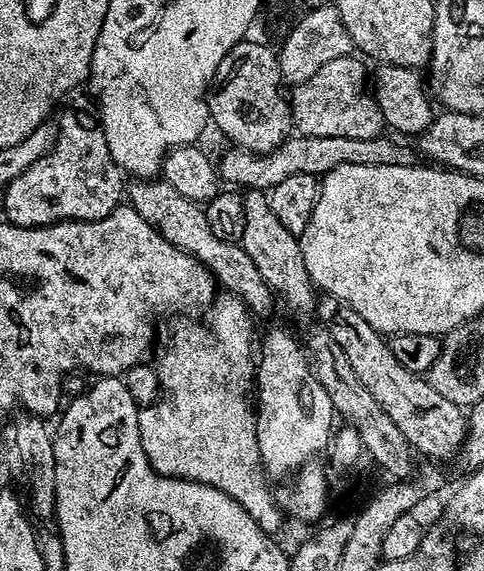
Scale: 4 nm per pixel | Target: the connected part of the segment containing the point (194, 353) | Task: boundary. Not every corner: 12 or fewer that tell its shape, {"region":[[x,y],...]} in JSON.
{"region":[[236,295],[158,359],[138,412],[159,475],[284,520],[256,437],[256,339]]}

